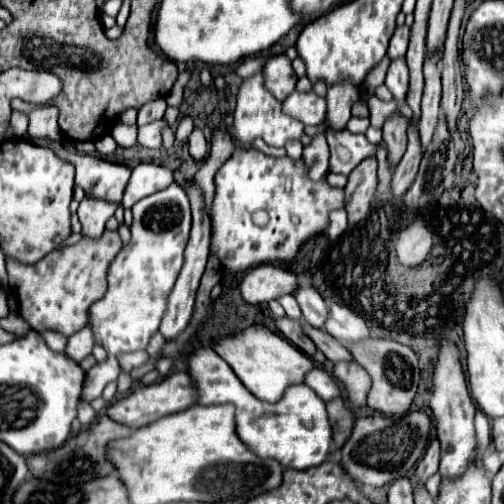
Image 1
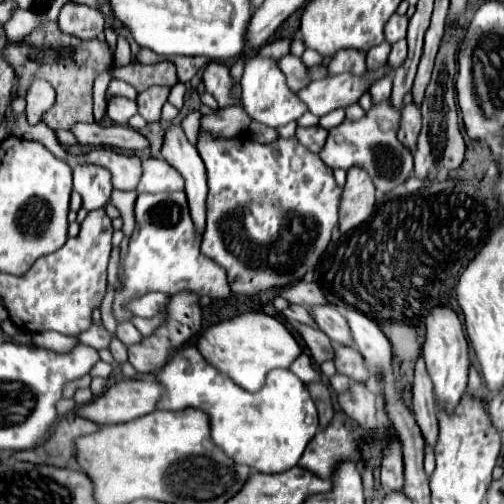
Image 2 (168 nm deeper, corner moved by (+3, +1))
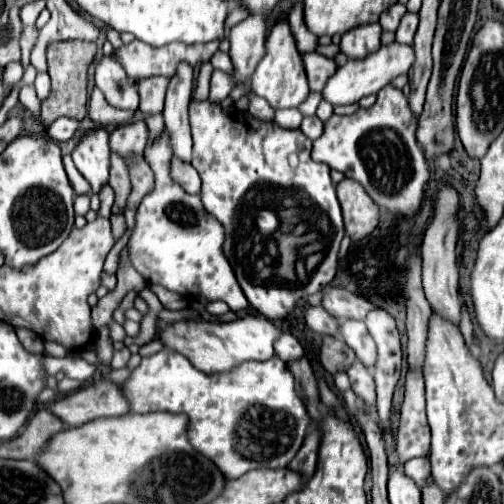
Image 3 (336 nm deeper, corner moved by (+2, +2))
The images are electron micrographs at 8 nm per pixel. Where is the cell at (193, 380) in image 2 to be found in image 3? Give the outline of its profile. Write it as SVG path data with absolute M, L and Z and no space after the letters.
M163 348L161 352L143 358L123 386L129 390L129 398L133 398L131 412L185 412L189 416L191 446L211 458L229 480L255 468L287 468L311 426L309 412L295 390L295 378L287 364L277 356L269 362L245 362L245 366L241 366L241 370L233 370L233 374L205 374L181 352Z

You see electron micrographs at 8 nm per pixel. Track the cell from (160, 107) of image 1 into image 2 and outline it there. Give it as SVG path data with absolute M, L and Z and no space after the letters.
M148 87L146 91L138 93L138 97L136 97L138 113L148 123L160 121L160 111L162 111L162 105L166 103L168 95L170 95L170 87Z

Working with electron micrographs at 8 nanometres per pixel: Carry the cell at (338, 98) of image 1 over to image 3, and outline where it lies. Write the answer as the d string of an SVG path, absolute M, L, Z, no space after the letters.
M373 24L373 26L357 26L357 30L351 30L349 34L341 36L341 52L349 58L349 60L363 60L367 54L377 52L381 42L381 26Z

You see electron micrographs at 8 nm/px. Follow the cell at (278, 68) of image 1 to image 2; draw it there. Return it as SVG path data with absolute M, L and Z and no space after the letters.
M286 55L280 61L280 69L284 71L288 85L292 87L292 91L300 91L310 83L310 75L308 75L308 67L302 63L300 57L296 55Z

